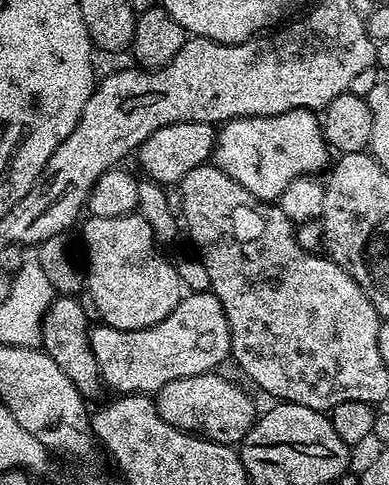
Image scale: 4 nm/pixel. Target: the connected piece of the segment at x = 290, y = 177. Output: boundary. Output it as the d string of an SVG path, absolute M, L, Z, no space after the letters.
M293 109L289 113L255 115L251 119L231 119L218 128L213 152L214 166L224 171L237 185L241 185L256 201L275 201L293 181L304 177L315 177L329 163L327 138L323 135L320 116L313 111Z

